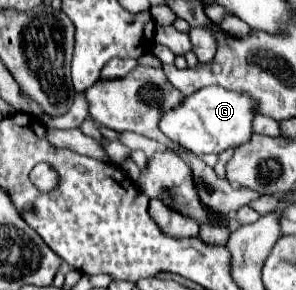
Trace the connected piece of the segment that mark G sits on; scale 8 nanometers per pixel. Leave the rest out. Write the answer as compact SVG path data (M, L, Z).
M204 87L196 95L190 95L182 101L180 107L168 111L162 121L162 133L194 155L204 153L222 153L226 149L236 149L252 137L252 119L256 115L254 99L248 93L226 91L222 87Z

